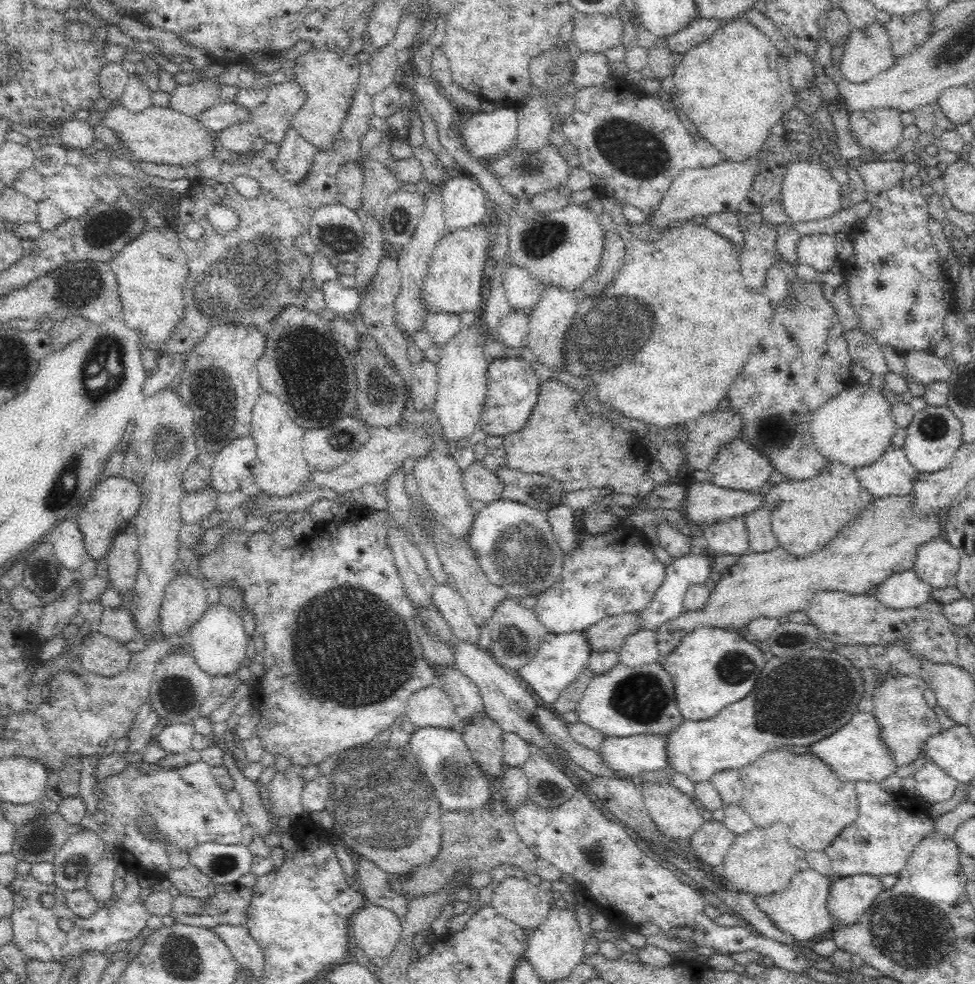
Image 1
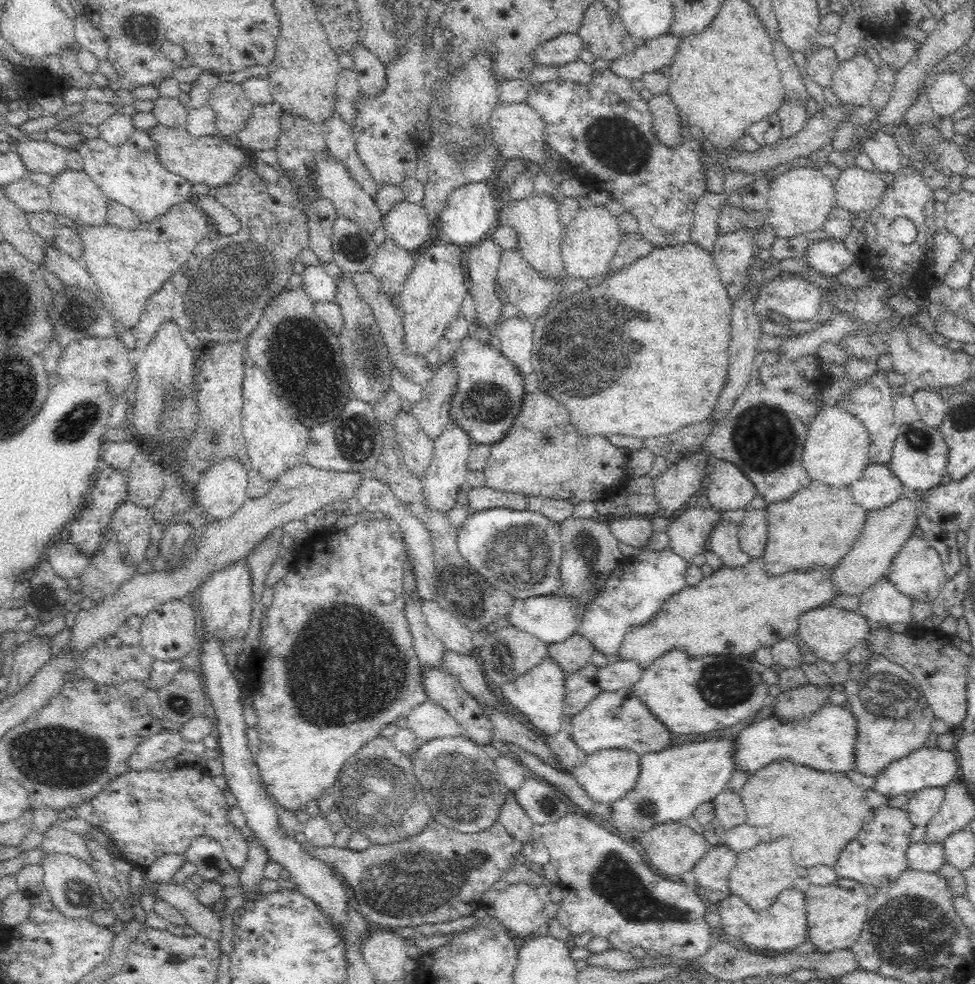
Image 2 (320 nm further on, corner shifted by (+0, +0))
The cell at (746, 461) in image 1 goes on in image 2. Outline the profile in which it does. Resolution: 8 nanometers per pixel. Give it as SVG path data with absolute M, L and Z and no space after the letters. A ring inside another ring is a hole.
M709 457L704 486L708 490L708 501L721 512L739 510L757 496L754 484L738 469L738 466Z

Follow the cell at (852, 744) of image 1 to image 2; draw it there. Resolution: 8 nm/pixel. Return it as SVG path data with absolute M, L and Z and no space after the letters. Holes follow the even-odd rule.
M832 703L822 704L816 714L804 716L802 720L782 720L772 713L742 729L733 742L734 772L742 772L746 776L781 760L814 770L845 773L854 768L856 717L846 707Z

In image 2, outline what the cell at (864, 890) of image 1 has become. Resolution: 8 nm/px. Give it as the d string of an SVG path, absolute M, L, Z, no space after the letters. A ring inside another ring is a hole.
M837 878L834 884L816 886L811 883L804 892L804 909L806 909L806 938L815 949L815 952L848 950L861 935L867 919L867 902L869 894L865 885L849 878Z

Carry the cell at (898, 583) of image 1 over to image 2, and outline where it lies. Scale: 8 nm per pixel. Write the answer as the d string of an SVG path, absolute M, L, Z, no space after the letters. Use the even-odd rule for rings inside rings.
M885 576L866 588L859 599L857 613L864 616L867 622L876 622L881 626L895 622L909 624L910 628L918 626L912 620L913 601L898 592Z

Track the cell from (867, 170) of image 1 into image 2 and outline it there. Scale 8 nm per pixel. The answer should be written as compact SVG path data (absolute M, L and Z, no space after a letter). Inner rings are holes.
M860 166L847 167L833 181L835 206L838 206L855 216L860 212L869 214L884 192L887 184L878 179L874 171L866 171Z

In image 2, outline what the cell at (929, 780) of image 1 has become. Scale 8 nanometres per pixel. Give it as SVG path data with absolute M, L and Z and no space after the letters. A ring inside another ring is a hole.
M945 787L925 788L913 794L905 807L912 826L924 826L939 811Z

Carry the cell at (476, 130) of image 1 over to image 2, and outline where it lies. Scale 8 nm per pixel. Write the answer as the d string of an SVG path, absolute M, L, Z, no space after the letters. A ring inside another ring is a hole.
M526 101L512 104L496 104L490 115L490 129L494 135L494 142L499 148L502 160L521 158L538 166L544 166L544 130L546 123L542 115L528 106Z

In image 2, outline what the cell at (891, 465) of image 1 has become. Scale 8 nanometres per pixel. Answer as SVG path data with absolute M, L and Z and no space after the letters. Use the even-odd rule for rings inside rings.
M868 464L862 477L849 487L855 504L867 512L882 510L905 495L903 484L892 475L887 464Z

